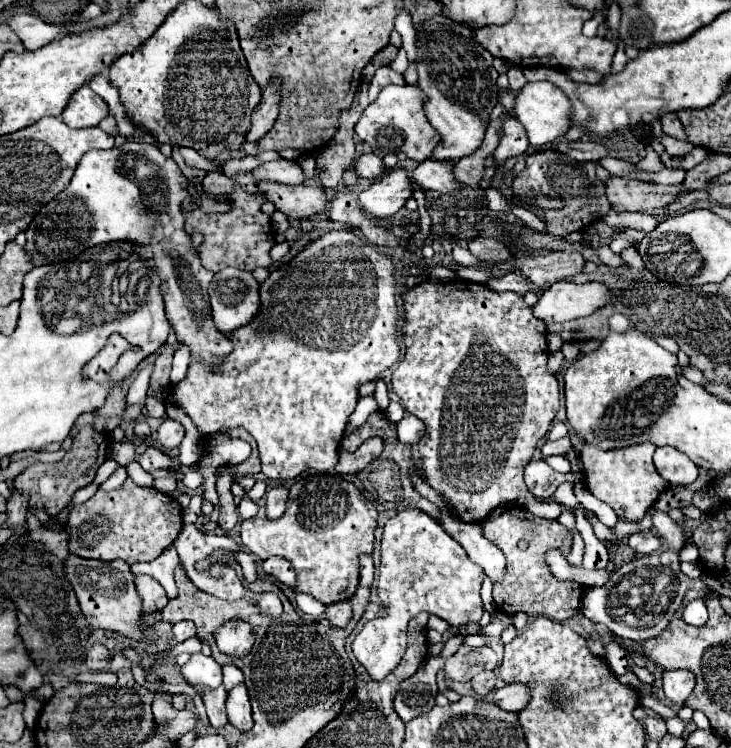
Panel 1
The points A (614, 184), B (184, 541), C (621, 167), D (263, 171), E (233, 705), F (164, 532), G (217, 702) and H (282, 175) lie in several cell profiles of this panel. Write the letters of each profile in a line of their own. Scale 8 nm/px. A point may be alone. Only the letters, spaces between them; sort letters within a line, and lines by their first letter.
A
B
C
D H
E
F
G

